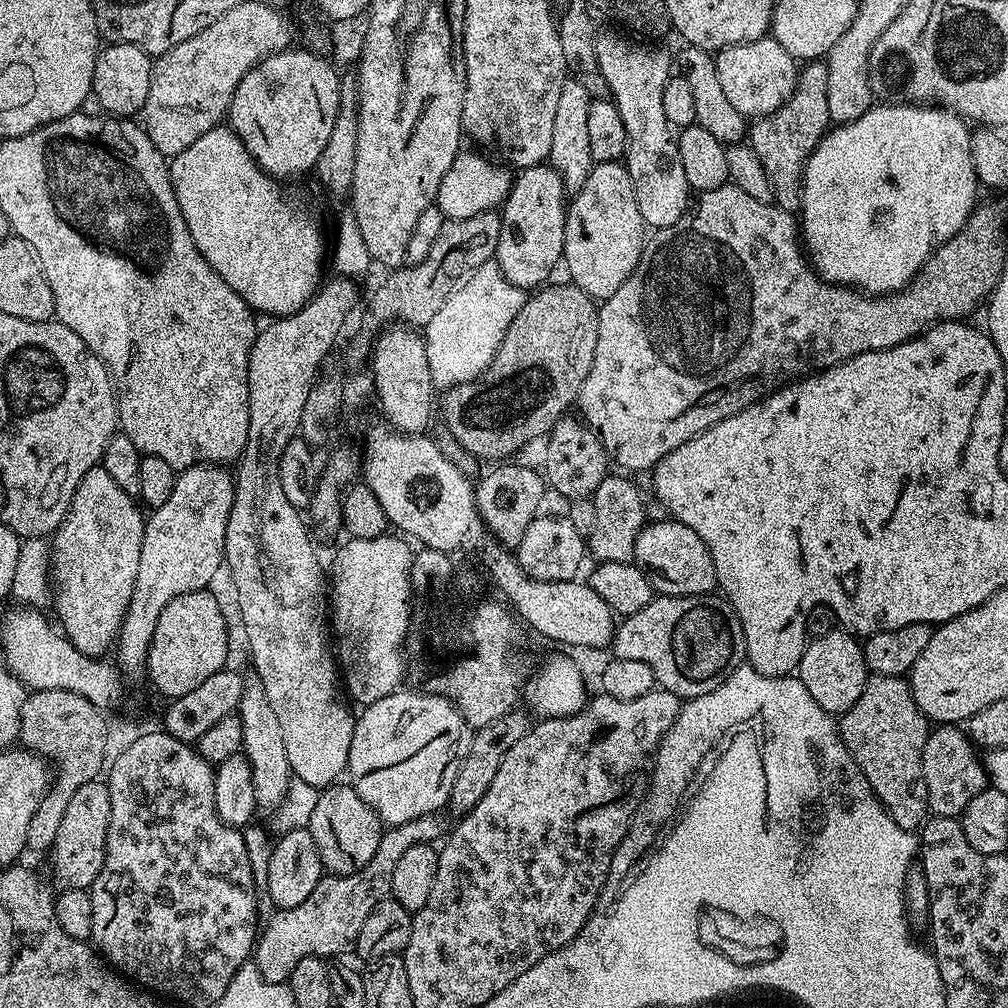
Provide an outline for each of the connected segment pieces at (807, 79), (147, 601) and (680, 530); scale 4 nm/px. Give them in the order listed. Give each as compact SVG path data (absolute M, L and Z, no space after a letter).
M824 62L805 63L799 69L796 89L792 91L788 101L778 110L771 112L769 116L753 119L746 136L747 143L752 145L754 154L758 154L762 162L762 170L766 170L766 178L770 178L771 203L793 214L799 213L800 210L800 180L804 176L806 162L824 133L830 128L830 106L826 103L827 70L828 65Z
M196 464L193 468L185 468L176 477L176 485L174 486L174 494L170 494L170 499L162 506L158 506L151 513L152 517L147 517L144 525L144 536L140 540L142 546L142 554L138 557L138 578L134 582L134 594L130 598L130 606L124 615L124 624L120 627L120 635L118 637L118 649L120 648L120 660L118 664L125 673L136 672L145 667L148 663L148 651L150 650L150 642L154 638L154 626L158 626L158 618L162 614L162 610L166 610L166 606L170 606L170 602L174 602L174 598L178 598L182 594L190 594L191 592L202 592L207 589L210 578L213 573L217 572L218 566L225 563L224 547L226 546L226 528L230 518L230 510L234 506L234 496L236 494L236 481L233 473L227 467L217 466L214 464Z
M671 518L663 519L656 520L653 524L652 521L645 523L641 532L636 533L632 555L634 563L644 571L646 578L650 578L653 589L661 596L706 596L715 593L718 588L716 571L706 542L702 542L702 538L698 538L698 534L690 530L690 526Z

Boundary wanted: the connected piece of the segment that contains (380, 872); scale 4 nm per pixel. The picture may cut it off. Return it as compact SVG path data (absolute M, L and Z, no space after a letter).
M433 814L385 827L374 858L370 858L362 870L345 876L325 874L321 876L318 886L314 886L310 898L305 898L299 906L273 911L268 925L265 928L263 925L259 931L254 949L254 963L262 978L271 984L283 984L302 958L329 958L342 955L347 948L349 951L355 945L358 930L362 930L366 918L370 918L370 910L374 910L378 902L389 899L392 890L390 878L394 878L394 869L402 854L406 854L410 846L432 844L445 835L442 817Z

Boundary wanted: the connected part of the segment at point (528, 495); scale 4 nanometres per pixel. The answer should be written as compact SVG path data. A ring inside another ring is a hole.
M504 462L493 472L488 472L475 485L476 509L484 519L484 527L495 539L501 541L505 548L515 550L522 542L522 534L526 534L526 526L536 519L541 511L540 503L546 493L546 480L539 471L527 468L524 464Z

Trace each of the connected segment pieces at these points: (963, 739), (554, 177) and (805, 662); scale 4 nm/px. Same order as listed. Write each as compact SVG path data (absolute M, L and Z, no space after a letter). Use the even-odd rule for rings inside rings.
M936 726L929 731L922 750L922 778L926 782L928 810L934 816L959 817L982 790L989 787L981 753L960 726Z
M545 162L519 169L502 203L500 233L494 257L506 282L525 290L536 290L564 259L566 189L558 170Z
M847 630L839 631L828 632L817 640L809 639L804 645L798 669L798 679L806 690L810 690L810 698L814 698L822 710L833 714L843 714L862 698L862 690L870 675L861 641Z

